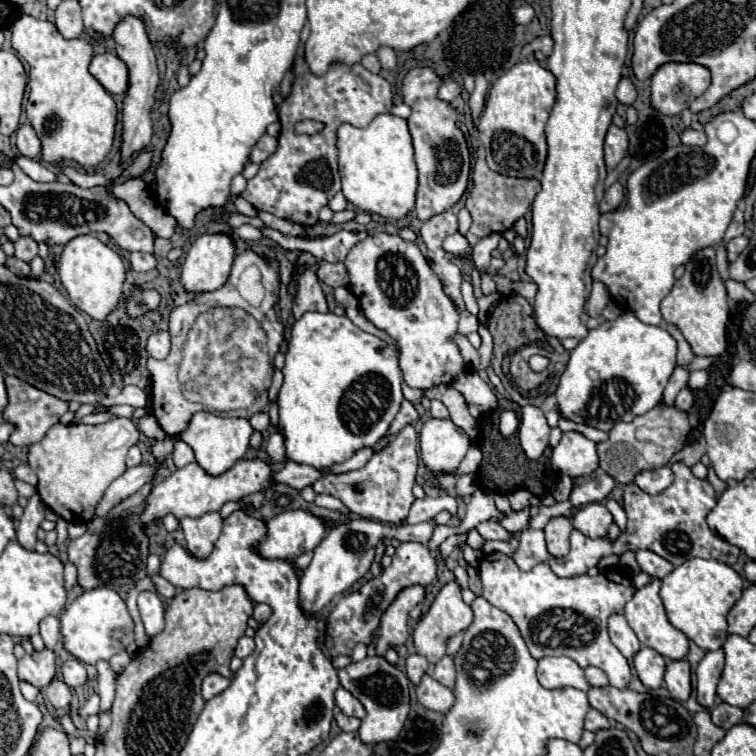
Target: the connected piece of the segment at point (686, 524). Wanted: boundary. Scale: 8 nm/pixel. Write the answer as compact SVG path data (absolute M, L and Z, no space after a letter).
M681 462L673 464L673 472L677 474L677 480L667 490L655 496L645 494L639 486L635 486L635 482L625 486L623 510L627 512L627 528L617 536L617 540L611 540L611 538L589 540L579 530L573 530L570 535L569 554L563 558L551 558L551 554L547 554L547 548L545 548L544 532L529 528L521 534L521 546L513 554L513 560L521 570L525 570L525 566L547 562L557 576L577 576L597 566L599 560L605 556L611 556L611 554L621 556L627 550L635 552L645 548L669 560L673 566L679 566L691 558L715 558L719 562L733 566L737 562L739 548L731 546L727 540L723 540L707 526L707 514L715 508L715 502L717 502L717 494L713 486L707 480L695 478L691 468L687 468Z

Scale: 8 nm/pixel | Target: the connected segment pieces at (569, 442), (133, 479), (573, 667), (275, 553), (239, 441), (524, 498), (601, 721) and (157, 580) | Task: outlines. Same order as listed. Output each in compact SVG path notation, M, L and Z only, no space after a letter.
M563 432L561 442L553 448L553 470L571 478L583 478L599 468L595 442L579 432Z
M139 464L133 468L127 468L117 480L111 482L111 486L105 490L103 498L99 500L99 506L95 510L97 516L105 516L115 504L119 504L121 500L129 498L131 494L135 494L145 482L151 482L155 478L155 474L159 472L159 466L153 464Z
M547 656L539 660L537 678L543 688L565 688L573 686L583 692L589 690L589 684L583 676L583 668L567 656Z
M287 510L267 522L267 540L259 544L265 558L295 560L303 550L313 550L325 536L325 520L309 510Z
M197 412L187 430L183 430L183 434L179 434L179 438L183 442L187 442L197 458L197 464L211 476L219 476L225 470L229 470L239 458L245 456L247 448L249 448L249 438L253 434L253 428L249 424L249 420L245 418L231 418L231 416L219 416L213 412Z
M517 490L517 492L513 492L513 494L509 494L509 502L511 502L511 508L517 512L517 510L523 510L527 504L529 504L529 500L533 498L533 494L529 492L529 490Z
M589 710L587 716L585 716L585 730L591 730L591 732L597 732L601 728L607 728L609 726L609 720L597 712L597 710Z
M153 574L151 576L151 582L155 584L155 590L161 594L161 596L165 596L165 598L173 598L175 594L177 594L177 588L173 586L173 584L169 584L163 576L159 576L159 574Z

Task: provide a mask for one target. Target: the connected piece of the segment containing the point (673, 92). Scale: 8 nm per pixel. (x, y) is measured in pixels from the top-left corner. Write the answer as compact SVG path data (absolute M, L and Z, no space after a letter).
M667 62L651 76L651 104L667 116L677 116L711 84L711 70L693 62Z

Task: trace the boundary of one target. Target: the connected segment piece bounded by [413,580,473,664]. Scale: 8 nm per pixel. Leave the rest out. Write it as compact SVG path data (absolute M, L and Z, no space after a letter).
M455 580L447 582L447 584L439 590L439 594L435 596L435 600L433 600L433 604L429 606L427 614L421 616L419 624L417 624L415 630L413 630L413 644L415 644L417 654L425 656L431 664L435 664L437 660L441 660L441 658L445 656L447 640L449 640L451 636L455 636L457 632L467 630L467 628L471 626L471 622L473 622L473 610L471 610L471 606L467 606L467 604L463 602L459 584L457 584Z

